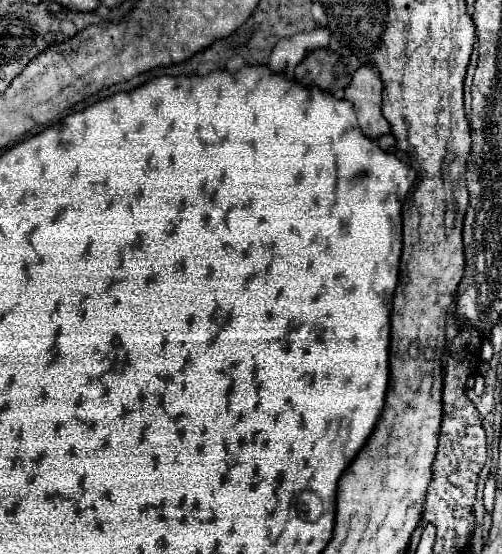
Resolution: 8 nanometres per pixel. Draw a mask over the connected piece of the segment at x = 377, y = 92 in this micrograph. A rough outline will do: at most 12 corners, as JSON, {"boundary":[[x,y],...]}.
{"boundary":[[371,66],[357,68],[343,98],[353,102],[367,138],[391,132],[381,111],[383,84]]}

